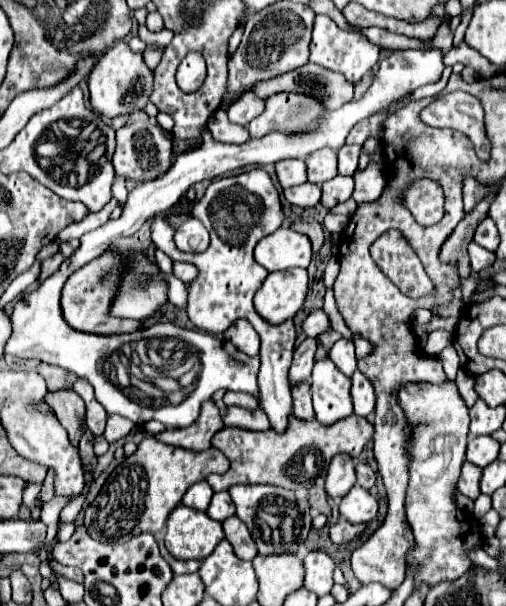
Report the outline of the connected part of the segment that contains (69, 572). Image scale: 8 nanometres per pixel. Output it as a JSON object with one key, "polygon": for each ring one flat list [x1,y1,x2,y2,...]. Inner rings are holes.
{"polygon":[[49,559,49,565,51,565,51,569,53,569,57,575,61,575,61,577,65,577,65,579,71,579,71,581,75,581,75,583,83,583,83,573,81,573,77,567,65,567,65,565,57,563,55,559]]}

